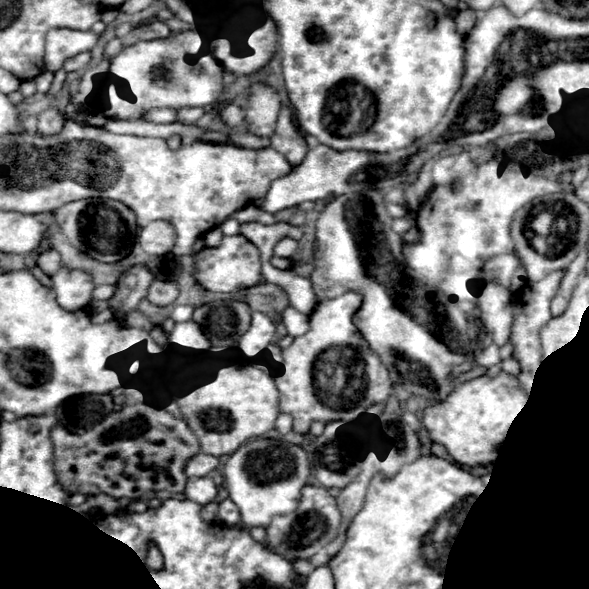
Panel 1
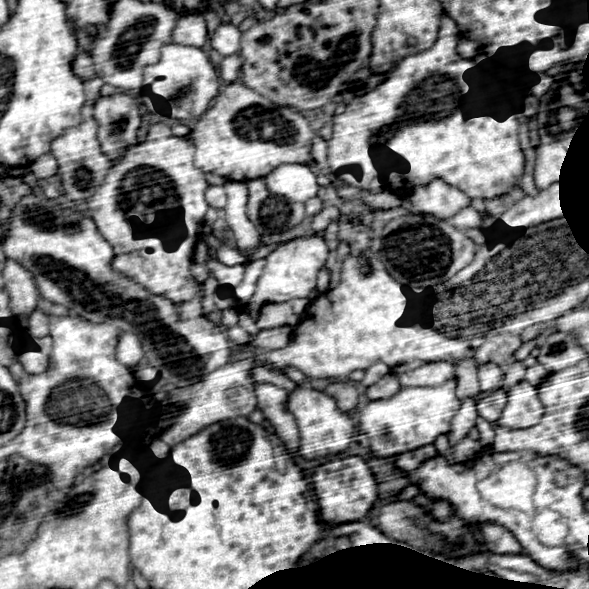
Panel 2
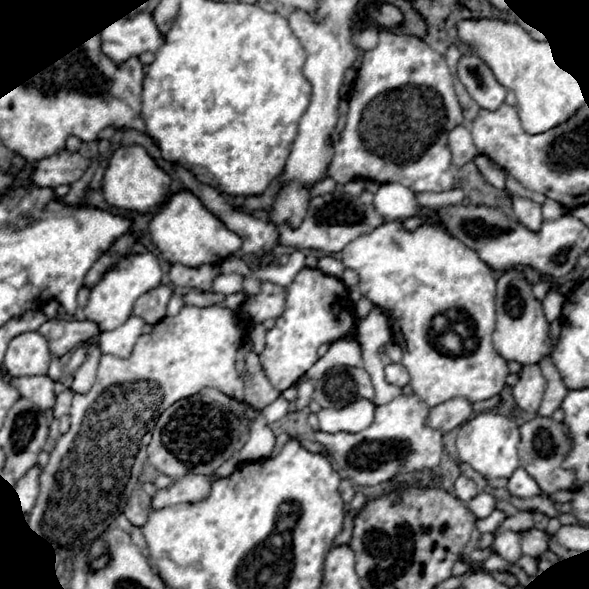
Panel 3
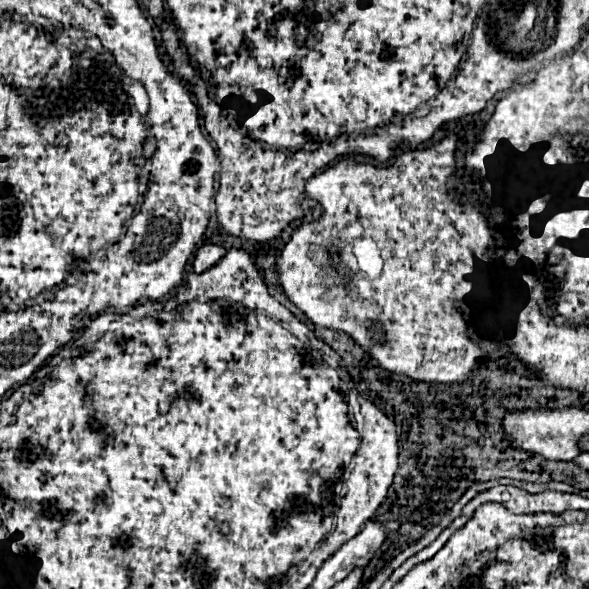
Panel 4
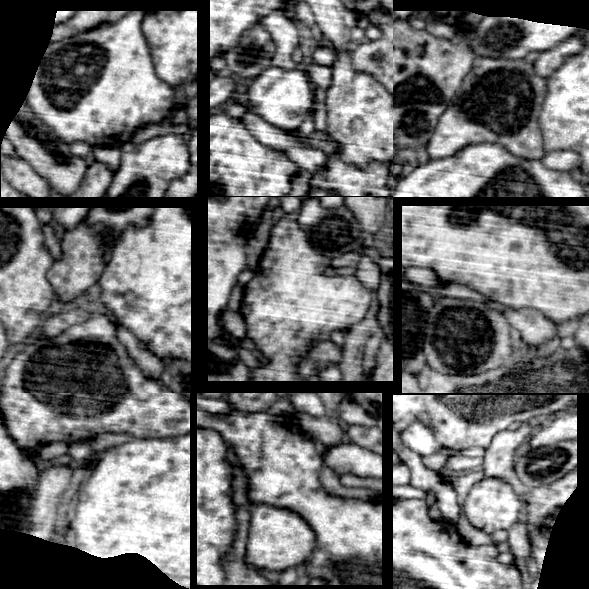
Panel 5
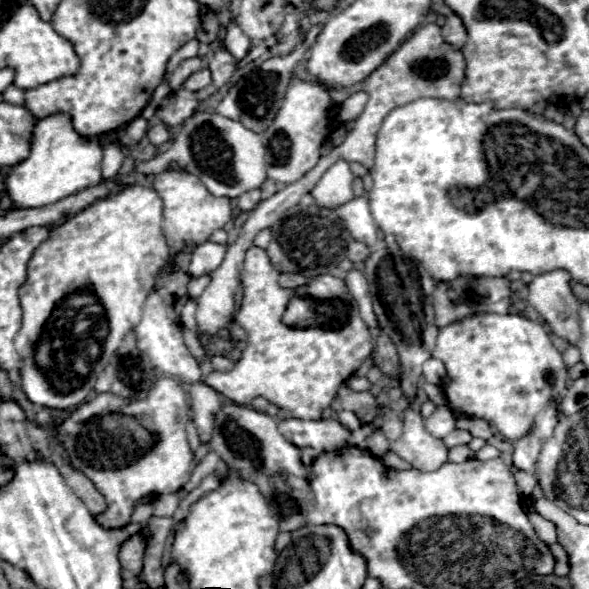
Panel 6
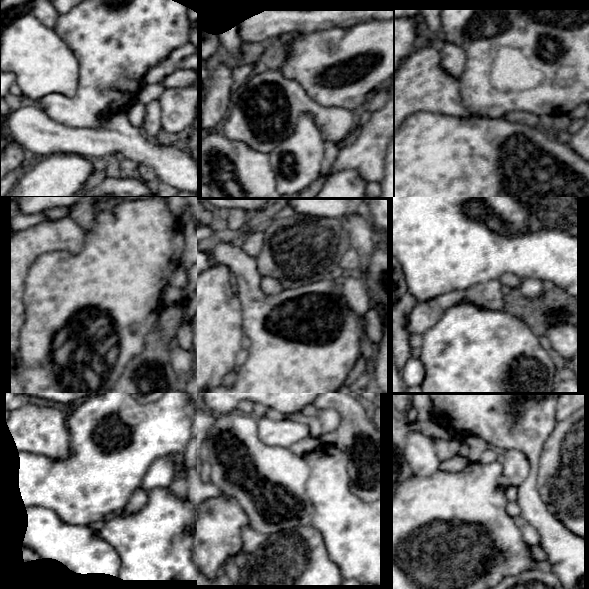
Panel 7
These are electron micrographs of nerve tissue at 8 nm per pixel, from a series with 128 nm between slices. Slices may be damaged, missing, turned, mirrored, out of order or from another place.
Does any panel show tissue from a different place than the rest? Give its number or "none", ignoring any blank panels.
4

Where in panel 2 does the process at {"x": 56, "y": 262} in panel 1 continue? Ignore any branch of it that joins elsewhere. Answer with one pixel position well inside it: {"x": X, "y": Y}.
{"x": 468, "y": 219}

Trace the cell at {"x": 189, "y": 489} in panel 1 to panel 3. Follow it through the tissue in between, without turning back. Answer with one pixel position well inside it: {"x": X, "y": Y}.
{"x": 482, "y": 504}

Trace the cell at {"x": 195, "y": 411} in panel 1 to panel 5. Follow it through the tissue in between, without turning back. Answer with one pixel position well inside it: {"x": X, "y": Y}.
{"x": 366, "y": 191}

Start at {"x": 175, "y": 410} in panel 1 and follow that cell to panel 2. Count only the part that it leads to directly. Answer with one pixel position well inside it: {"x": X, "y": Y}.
{"x": 320, "y": 146}

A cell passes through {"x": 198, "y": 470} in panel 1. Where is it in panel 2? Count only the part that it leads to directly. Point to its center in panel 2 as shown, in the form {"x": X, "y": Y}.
{"x": 230, "y": 69}

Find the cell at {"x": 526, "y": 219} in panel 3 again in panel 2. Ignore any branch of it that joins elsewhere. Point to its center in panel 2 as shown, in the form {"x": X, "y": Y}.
{"x": 23, "y": 289}

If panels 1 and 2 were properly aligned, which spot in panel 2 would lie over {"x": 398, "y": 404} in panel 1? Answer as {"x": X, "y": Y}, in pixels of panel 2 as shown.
{"x": 81, "y": 193}

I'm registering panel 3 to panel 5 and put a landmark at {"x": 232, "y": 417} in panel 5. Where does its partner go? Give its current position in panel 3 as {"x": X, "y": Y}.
{"x": 256, "y": 213}

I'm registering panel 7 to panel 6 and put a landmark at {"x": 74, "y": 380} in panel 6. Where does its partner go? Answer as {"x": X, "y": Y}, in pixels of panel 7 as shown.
{"x": 85, "y": 381}

